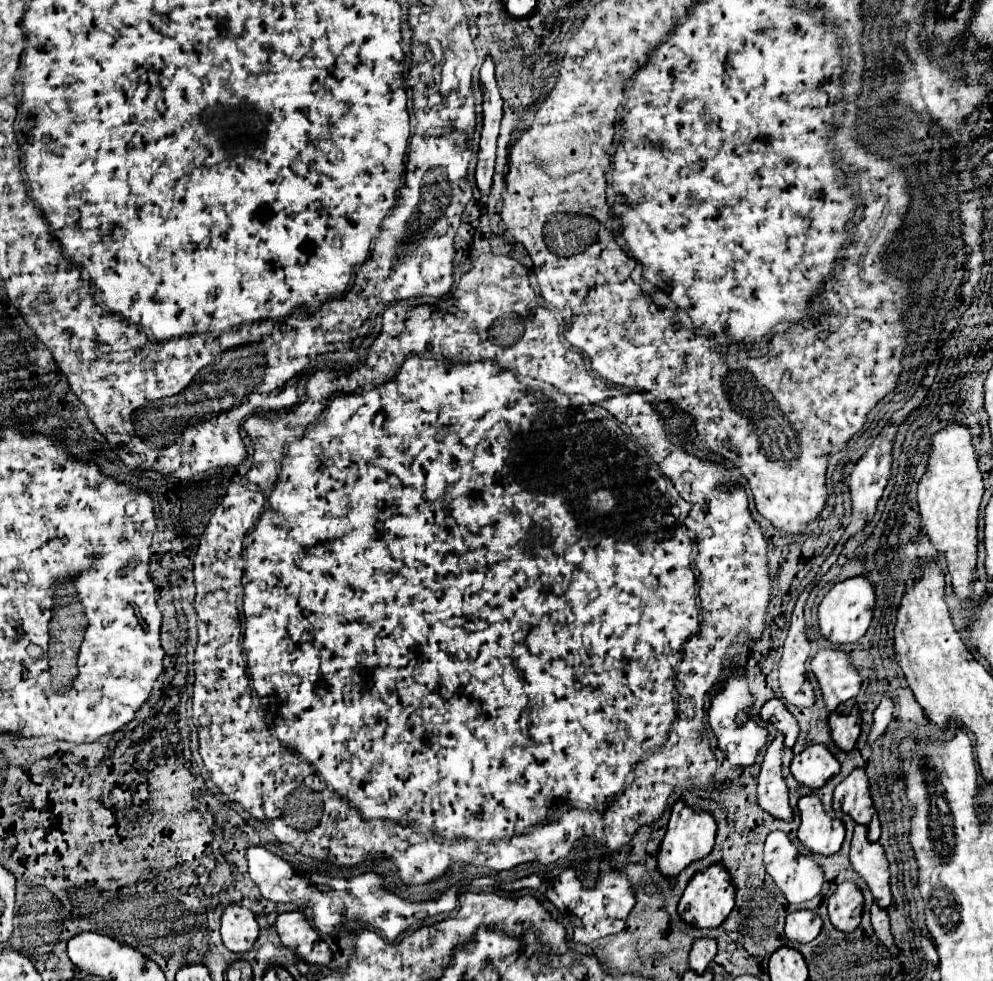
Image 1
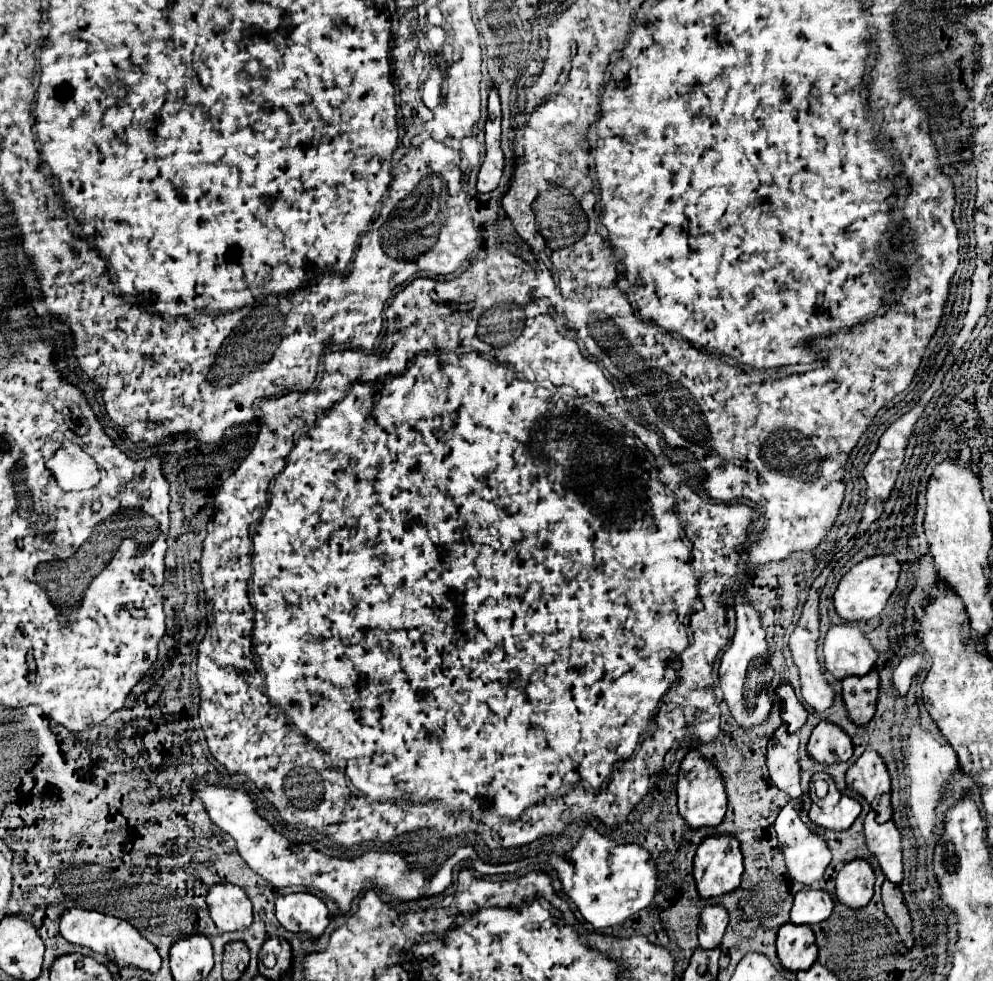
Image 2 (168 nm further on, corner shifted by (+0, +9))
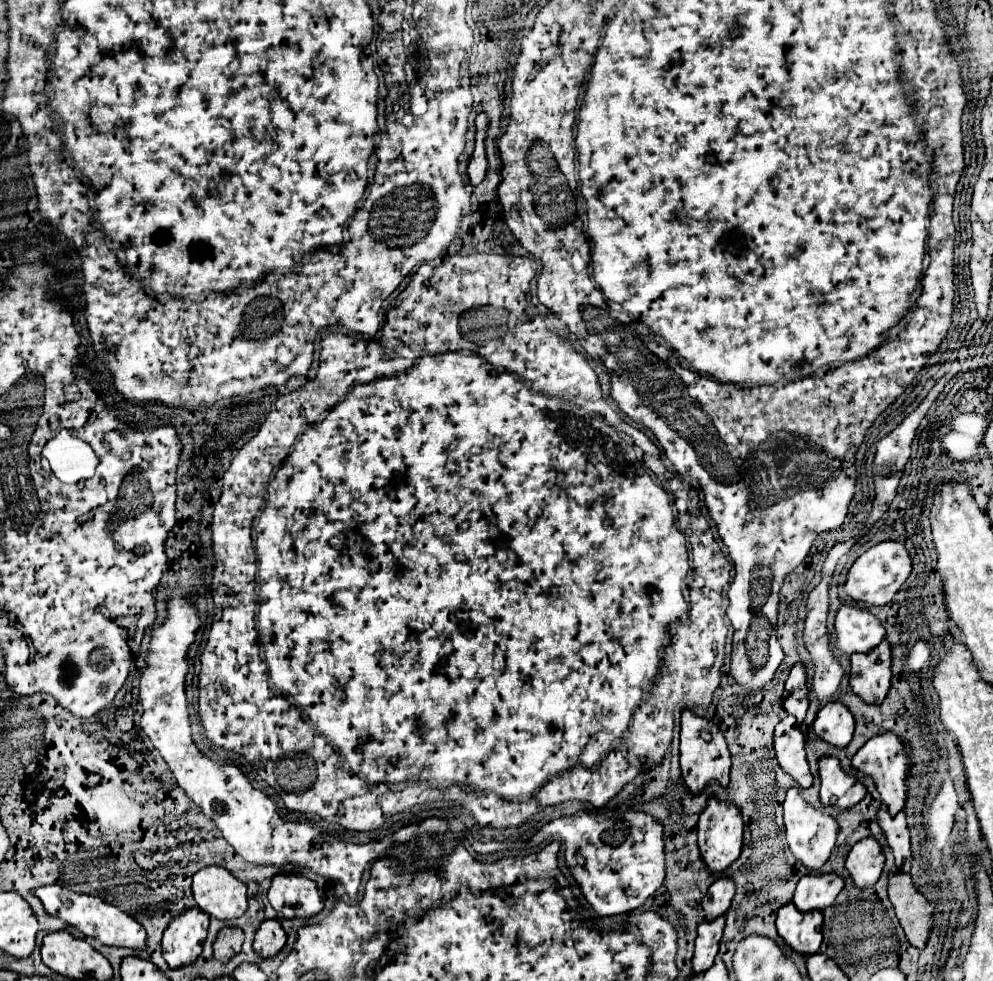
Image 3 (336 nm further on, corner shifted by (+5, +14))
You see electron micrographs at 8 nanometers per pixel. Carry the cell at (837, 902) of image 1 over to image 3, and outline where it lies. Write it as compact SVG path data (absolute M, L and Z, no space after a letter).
M873 835L857 841L845 861L845 867L851 879L861 889L873 887L873 883L877 883L877 879L881 877L883 865L885 865L885 853Z

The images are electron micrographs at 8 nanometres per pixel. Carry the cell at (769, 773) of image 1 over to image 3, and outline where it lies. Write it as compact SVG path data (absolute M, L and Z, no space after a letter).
M787 715L781 723L775 727L775 751L777 761L781 763L781 769L789 773L799 787L807 789L813 783L813 775L809 771L809 763L805 757L805 737L797 727L797 719L793 715Z

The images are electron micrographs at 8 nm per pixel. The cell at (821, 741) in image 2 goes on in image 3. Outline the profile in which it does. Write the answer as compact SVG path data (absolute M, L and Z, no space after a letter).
M829 701L819 709L813 729L829 745L847 747L855 729L853 715L841 705L841 701Z

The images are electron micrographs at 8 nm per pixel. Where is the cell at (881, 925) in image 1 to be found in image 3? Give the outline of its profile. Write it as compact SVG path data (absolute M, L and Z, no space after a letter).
M899 869L891 871L889 899L895 907L897 919L903 927L909 943L917 949L923 949L927 945L929 933L933 929L935 907L917 891L911 875L901 873Z

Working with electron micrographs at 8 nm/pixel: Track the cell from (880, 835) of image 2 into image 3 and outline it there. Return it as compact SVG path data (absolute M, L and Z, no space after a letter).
M901 811L897 815L889 813L889 817L887 815L881 817L881 827L885 829L887 841L893 849L897 869L909 873L913 859L911 859L911 841L909 841L909 827L907 827L905 811Z

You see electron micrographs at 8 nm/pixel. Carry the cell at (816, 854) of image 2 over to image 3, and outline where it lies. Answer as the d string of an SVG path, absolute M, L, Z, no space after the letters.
M793 787L787 791L787 799L783 803L785 807L785 831L787 831L787 841L789 841L789 847L791 847L791 853L809 869L809 871L819 871L833 847L835 847L835 841L837 841L837 835L839 835L839 829L841 825L837 823L837 819L821 809L815 809L813 805L809 805L801 795L799 795L799 789Z

